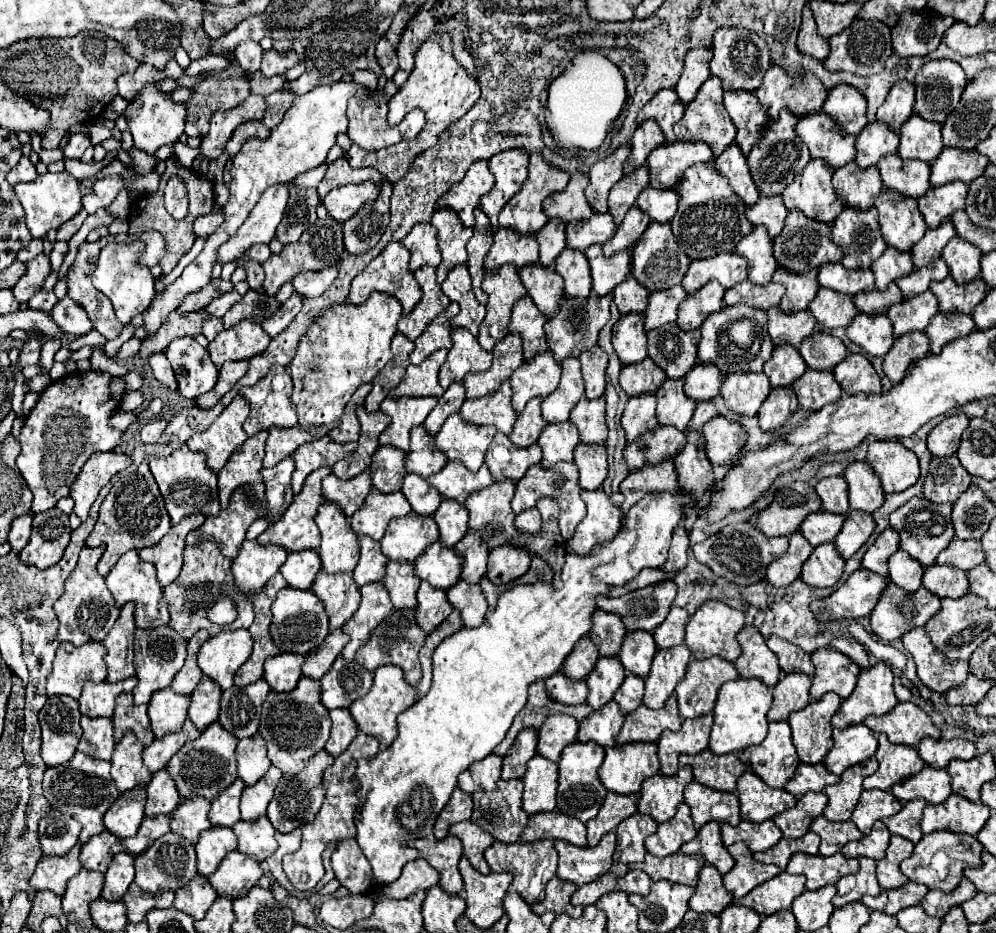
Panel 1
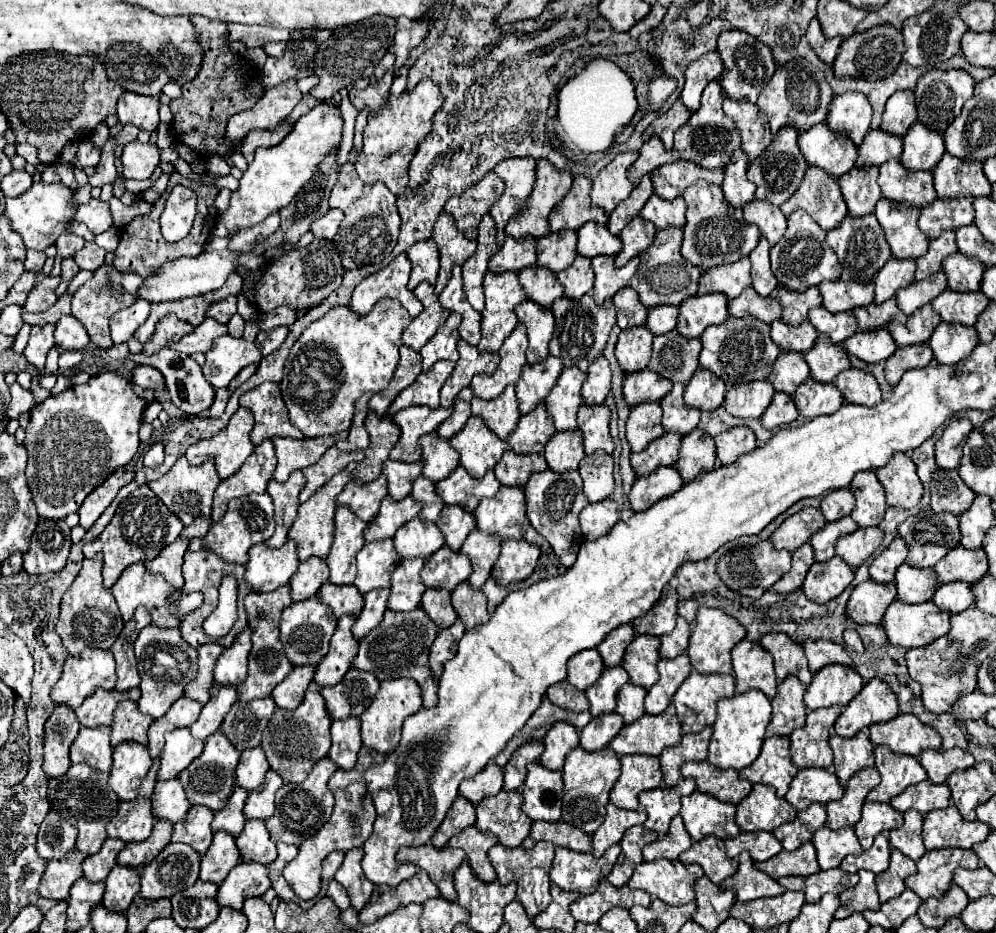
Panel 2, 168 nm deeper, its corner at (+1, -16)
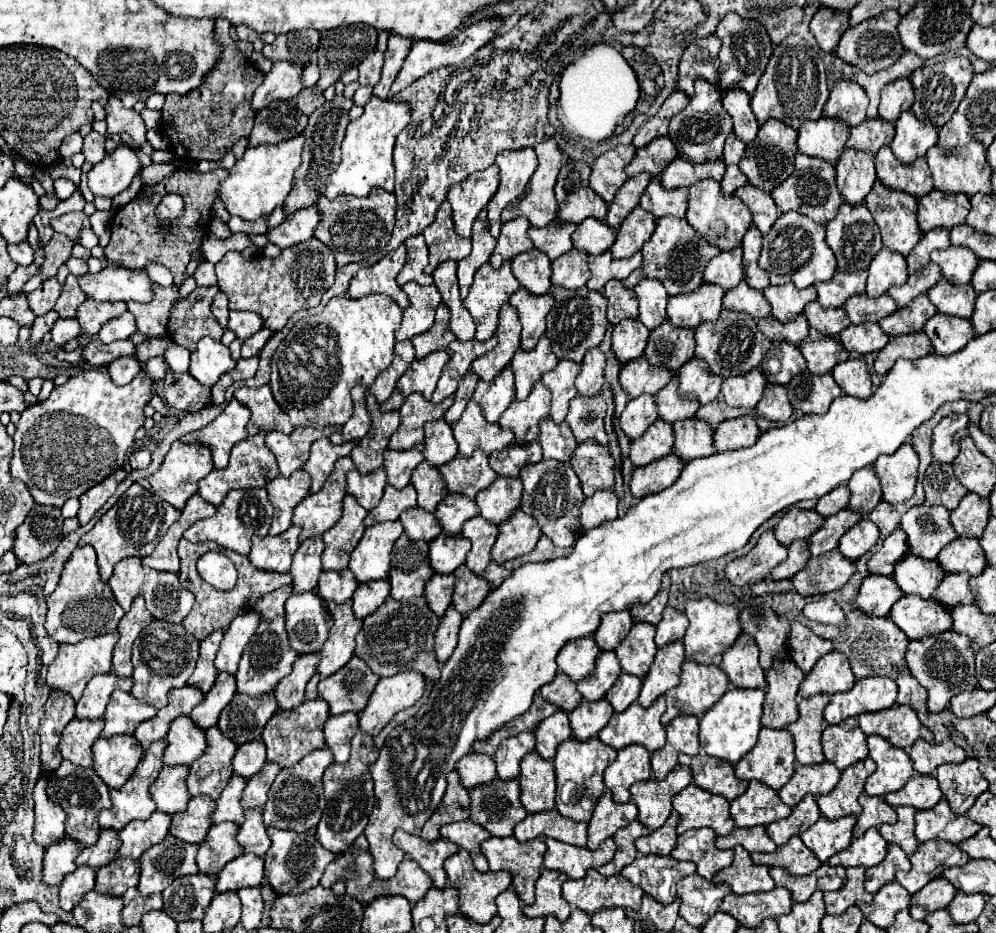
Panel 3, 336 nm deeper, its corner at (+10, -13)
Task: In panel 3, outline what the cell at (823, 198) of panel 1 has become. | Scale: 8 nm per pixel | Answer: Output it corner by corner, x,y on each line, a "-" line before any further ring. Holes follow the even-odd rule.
800,153
796,155
794,173
782,185
778,185
778,189
774,189
772,199
776,201
776,207
782,213
784,211
798,211
798,213
814,219
816,223
822,223
822,225
826,225
838,213
838,207
842,205
842,195
836,189
834,167
822,159
806,157

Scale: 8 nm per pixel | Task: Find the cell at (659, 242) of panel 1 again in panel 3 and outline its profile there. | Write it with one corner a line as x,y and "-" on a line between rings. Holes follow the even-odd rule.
664,217
664,219
656,221
654,235
642,247
642,257
644,257
642,267
638,267
622,283
624,283
624,287
634,289
640,283
640,279
650,277
650,279
658,279
660,283
664,283
668,295
690,293
690,291
694,291
696,287
702,285
704,267
718,253
720,253
720,249
714,249
712,245
706,245
706,241
702,241
702,237
698,237
698,233
694,233
694,229
686,223
686,219

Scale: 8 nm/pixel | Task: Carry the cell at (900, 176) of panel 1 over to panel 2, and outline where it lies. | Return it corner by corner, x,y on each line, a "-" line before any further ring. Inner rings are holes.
897,158
879,166
877,182
883,190
883,196
893,202
909,202
917,208
923,208
937,198
933,174
923,170
905,170

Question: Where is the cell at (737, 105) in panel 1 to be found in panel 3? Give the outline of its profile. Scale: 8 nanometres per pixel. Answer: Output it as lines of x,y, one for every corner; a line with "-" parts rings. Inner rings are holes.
730,89
730,91
724,93
722,105
724,105
724,109
728,111
728,115
734,121
736,137
742,143
750,145
758,135
758,121
754,117
752,109
750,109
748,93
742,93
740,89

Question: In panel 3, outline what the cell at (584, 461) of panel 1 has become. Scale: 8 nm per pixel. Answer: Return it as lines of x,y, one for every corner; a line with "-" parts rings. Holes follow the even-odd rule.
596,441
580,443
570,459
570,465
578,473
586,497
614,485
614,459
608,447
598,445

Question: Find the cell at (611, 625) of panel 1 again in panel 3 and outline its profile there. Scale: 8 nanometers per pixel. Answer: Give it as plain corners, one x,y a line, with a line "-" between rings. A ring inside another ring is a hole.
630,611
606,613
606,617
602,617
602,625
598,627
598,633
594,633
594,639
600,651
614,651
628,635
632,625
634,623
630,617

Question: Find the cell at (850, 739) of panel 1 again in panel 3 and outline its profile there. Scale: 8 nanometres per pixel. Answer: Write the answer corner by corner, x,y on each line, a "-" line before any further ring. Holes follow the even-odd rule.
850,717
836,727
828,725
822,733
822,747
826,761
834,763
840,771
868,757
866,735
862,733
856,717

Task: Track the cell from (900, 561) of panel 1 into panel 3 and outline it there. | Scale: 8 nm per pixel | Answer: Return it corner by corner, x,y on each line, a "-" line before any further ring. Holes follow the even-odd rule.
906,555
902,561
898,561
892,575
906,595
918,595
922,599
932,597
942,577
944,571
936,561
926,561
914,555

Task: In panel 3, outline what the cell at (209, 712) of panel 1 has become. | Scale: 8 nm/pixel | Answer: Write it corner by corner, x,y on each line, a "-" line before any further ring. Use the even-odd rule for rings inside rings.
220,673
216,677
214,687
204,695
202,703
194,707
190,719
194,721
194,725
198,725
200,729
208,729
212,725
218,723
218,715
220,711
230,703
230,699
236,693
236,681
234,675
230,673

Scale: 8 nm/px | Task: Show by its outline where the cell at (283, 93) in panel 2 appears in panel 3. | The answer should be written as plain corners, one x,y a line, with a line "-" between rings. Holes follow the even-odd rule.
284,61
274,63
274,67
266,73
262,85
256,89
256,95
252,99
254,111
258,113
260,109
264,109
266,105
270,105
276,99
280,99
280,101
294,99
302,89
300,73
302,73
300,65
296,67
296,65
290,65

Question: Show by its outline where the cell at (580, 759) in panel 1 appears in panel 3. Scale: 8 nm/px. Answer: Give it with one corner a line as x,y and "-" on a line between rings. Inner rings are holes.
592,737
592,741
564,741
554,757
556,767
556,809
574,821
588,823
592,819
592,811
596,801
600,799
604,791
604,769
616,759
616,751
608,745
604,745
598,737

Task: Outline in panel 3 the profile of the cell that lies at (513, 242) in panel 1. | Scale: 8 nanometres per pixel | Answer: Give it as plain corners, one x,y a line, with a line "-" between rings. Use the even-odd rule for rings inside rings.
522,217
504,223
502,229
500,229
498,243
496,243
496,247
494,247
488,263
492,267
500,267
504,261
514,259
516,255
520,255
524,251
530,251
534,245
532,245
532,241
526,235
528,227
530,227
530,223
524,221

